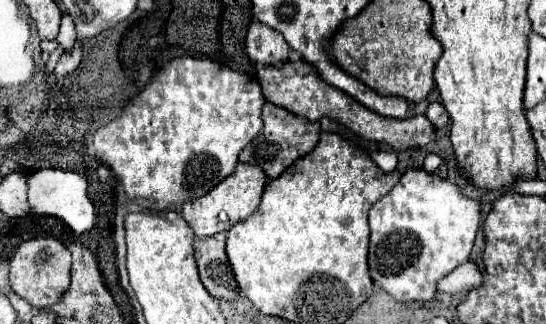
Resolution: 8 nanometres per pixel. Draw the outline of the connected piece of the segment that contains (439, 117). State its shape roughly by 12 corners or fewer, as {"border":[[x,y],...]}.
{"border":[[440,102],[428,106],[426,118],[436,130],[448,126],[448,112]]}

